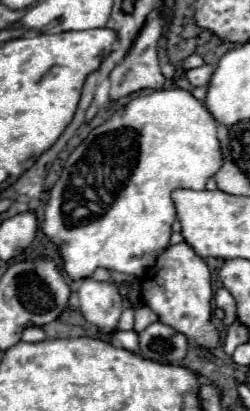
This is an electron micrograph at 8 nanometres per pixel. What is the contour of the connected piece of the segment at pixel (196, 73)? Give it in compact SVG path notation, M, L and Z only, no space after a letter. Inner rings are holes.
M204 64L200 68L190 68L186 70L186 78L192 86L206 86L212 78L212 72L214 72L214 66L212 64Z

